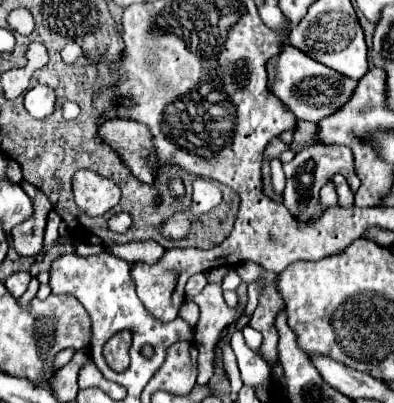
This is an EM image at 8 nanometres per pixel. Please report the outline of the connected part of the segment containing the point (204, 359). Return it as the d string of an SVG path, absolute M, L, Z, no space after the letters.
M242 282L236 290L238 296L238 305L235 308L228 308L224 298L222 298L222 288L220 284L206 284L206 288L200 292L200 296L194 296L192 302L196 302L200 306L200 322L196 326L196 336L194 336L194 344L198 348L198 375L196 384L198 386L205 386L208 384L208 380L214 376L214 370L216 370L216 360L218 360L218 342L220 342L220 336L222 336L222 330L234 322L238 316L243 314L245 306L247 304L247 284Z

